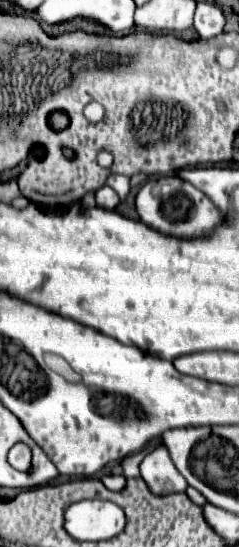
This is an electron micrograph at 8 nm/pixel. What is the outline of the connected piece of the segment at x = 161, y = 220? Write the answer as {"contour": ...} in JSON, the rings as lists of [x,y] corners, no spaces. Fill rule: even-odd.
{"contour":[[[178,175],[160,177],[160,179],[144,183],[140,191],[136,193],[136,211],[140,215],[140,221],[146,223],[148,227],[164,235],[174,235],[182,239],[202,237],[222,223],[222,215],[212,205],[212,201],[208,201],[206,195],[202,195],[190,183],[182,181]]]}

